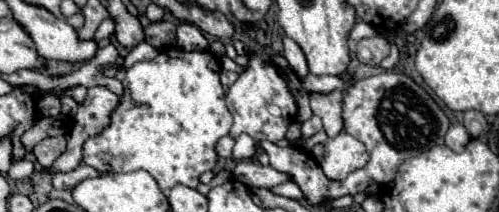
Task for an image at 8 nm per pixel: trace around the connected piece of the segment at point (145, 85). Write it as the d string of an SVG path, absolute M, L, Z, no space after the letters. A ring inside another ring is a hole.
M173 48L159 52L153 60L137 62L133 68L129 68L129 78L131 70L137 70L137 104L133 104L131 100L131 88L127 86L125 78L125 92L111 114L109 126L103 128L99 134L87 138L83 144L83 164L99 172L133 172L143 168L157 180L161 190L169 190L175 184L197 188L199 176L215 168L219 160L215 144L219 142L219 138L229 134L233 124L233 116L225 106L225 90L219 82L219 58L205 50L187 52Z

